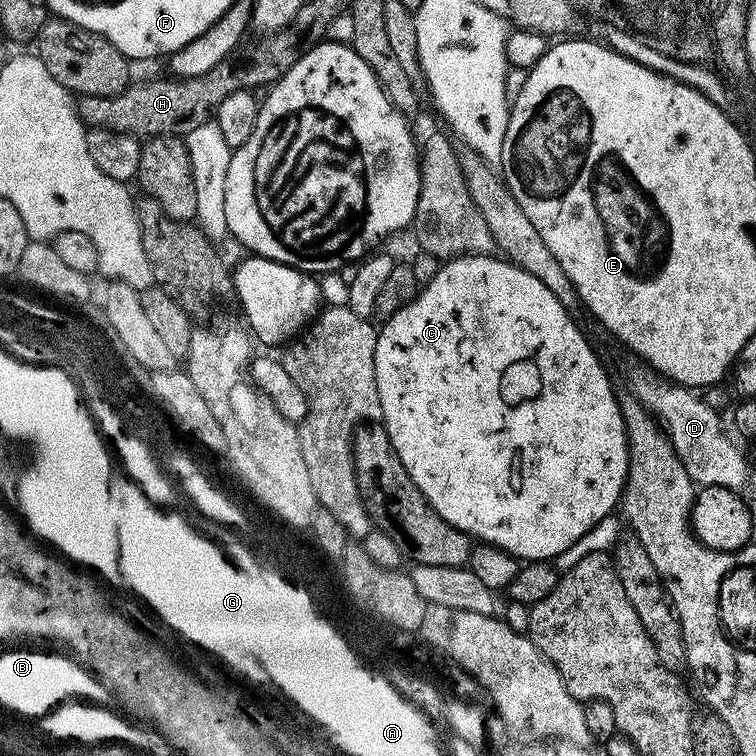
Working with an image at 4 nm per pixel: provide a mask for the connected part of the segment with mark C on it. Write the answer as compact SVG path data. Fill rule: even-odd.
M496 254L454 256L443 261L431 282L423 285L398 314L387 317L376 333L374 378L378 382L382 423L402 466L406 466L406 474L414 478L414 486L422 490L428 505L434 506L450 526L467 532L477 541L505 548L521 562L551 561L562 554L562 550L574 546L593 526L609 519L621 503L628 477L628 435L620 413L620 400L612 389L612 380L603 362L572 321L572 315L534 274L522 270L511 260Z

